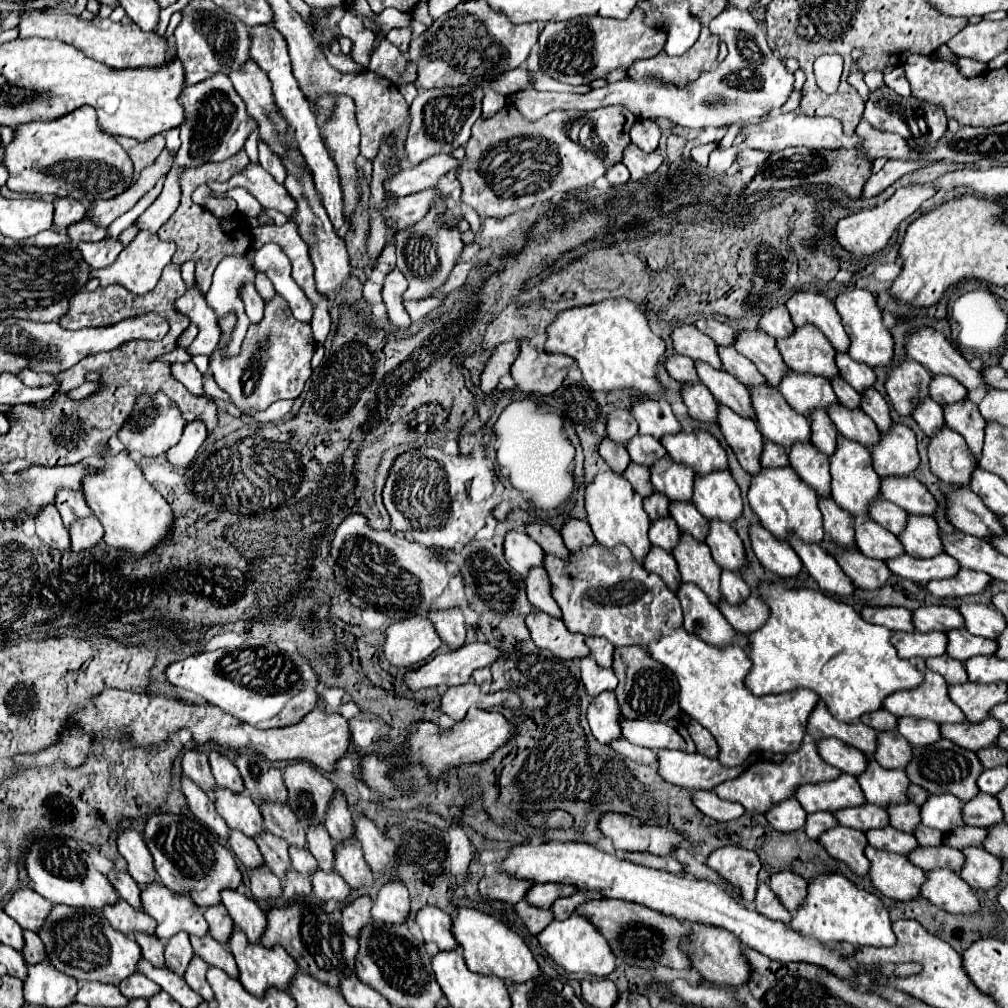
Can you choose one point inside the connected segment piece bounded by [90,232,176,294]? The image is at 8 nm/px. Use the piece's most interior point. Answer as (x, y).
(139, 266)

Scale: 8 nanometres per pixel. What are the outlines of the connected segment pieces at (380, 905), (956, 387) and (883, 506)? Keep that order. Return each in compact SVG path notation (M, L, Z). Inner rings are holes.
M388 882L376 894L372 918L380 924L404 924L410 916L410 898L402 882Z
M934 376L930 384L930 398L940 406L964 402L968 398L968 390L948 376Z
M880 498L870 506L870 518L898 536L904 530L904 524L908 522L908 512L896 504L888 502L886 498Z

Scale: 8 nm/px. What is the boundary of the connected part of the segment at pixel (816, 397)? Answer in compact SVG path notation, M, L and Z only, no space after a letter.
M792 370L780 382L778 390L804 418L810 418L814 410L828 410L840 402L826 378L808 378L808 374L792 374Z

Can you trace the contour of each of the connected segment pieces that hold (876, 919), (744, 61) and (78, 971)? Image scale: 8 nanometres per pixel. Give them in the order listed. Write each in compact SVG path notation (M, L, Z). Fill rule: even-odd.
M818 874L806 888L804 902L792 912L790 928L822 944L850 942L852 946L892 946L896 936L890 928L888 910L882 900L864 888L856 888L844 874Z
M728 4L712 22L710 30L718 34L720 40L728 46L728 56L712 72L700 74L696 82L690 82L684 88L658 82L634 82L620 80L608 84L606 88L590 90L588 94L566 94L566 92L538 92L534 88L518 92L514 96L516 110L524 114L526 120L540 120L550 110L594 110L608 104L622 104L638 118L658 118L664 116L674 124L686 128L708 128L708 126L728 126L738 120L752 120L780 108L794 84L794 74L790 74L782 60L774 58L772 50L766 44L766 34L758 30L750 12L740 10Z
M54 906L50 918L46 918L38 934L46 946L50 964L76 980L96 980L120 986L124 978L132 976L138 970L138 962L142 958L136 940L112 930L102 910L76 910L72 906Z

